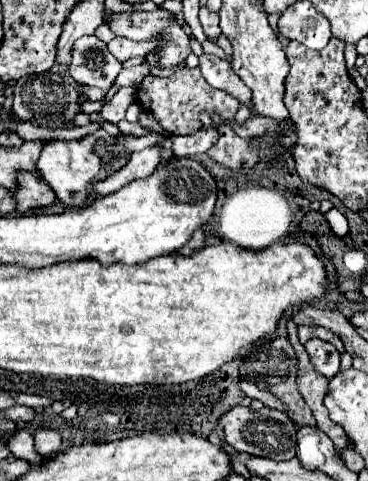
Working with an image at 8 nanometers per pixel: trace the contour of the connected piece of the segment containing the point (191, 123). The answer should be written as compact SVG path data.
M186 66L176 70L168 78L156 78L148 74L140 84L136 98L142 110L152 112L162 124L162 128L170 134L194 134L194 130L200 130L202 128L200 112L208 112L208 114L218 112L222 118L232 120L240 104L236 98L230 98L230 94L208 86L208 82L204 82L198 68L186 68Z

